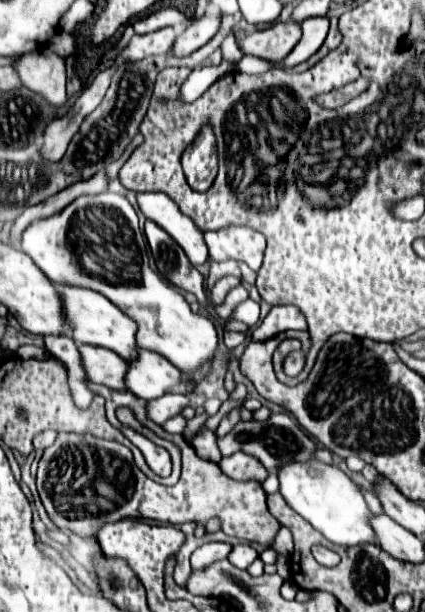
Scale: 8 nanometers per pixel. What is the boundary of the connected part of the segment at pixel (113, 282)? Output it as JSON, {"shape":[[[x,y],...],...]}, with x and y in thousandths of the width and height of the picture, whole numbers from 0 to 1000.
{"shape":[[[242,314],[233,320],[191,320],[181,324],[181,330],[144,343],[144,350],[78,363],[54,379],[54,395],[49,395],[49,408],[96,438],[96,444],[125,464],[195,467],[242,480],[327,529],[322,562],[332,569],[388,582],[431,611],[440,611],[445,618],[459,618],[459,608],[468,608],[478,595],[496,595],[515,569],[515,546],[511,546],[506,526],[478,513],[449,510],[431,480],[407,464],[398,464],[388,454],[379,454],[369,444],[351,438],[341,402],[346,402],[346,392],[327,373],[322,346],[299,330],[299,324],[280,317],[261,317],[261,314]]]}

